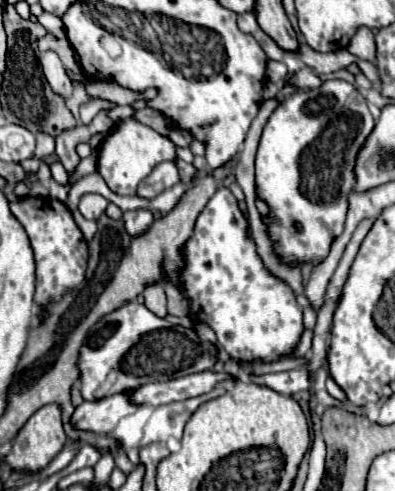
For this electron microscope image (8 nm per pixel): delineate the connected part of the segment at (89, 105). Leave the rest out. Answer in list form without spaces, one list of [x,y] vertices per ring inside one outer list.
[[[98,98],[91,99],[80,108],[81,122],[88,125],[99,111],[102,109],[114,109],[114,107],[118,107],[118,105],[116,105],[116,103],[112,103],[112,101]]]

